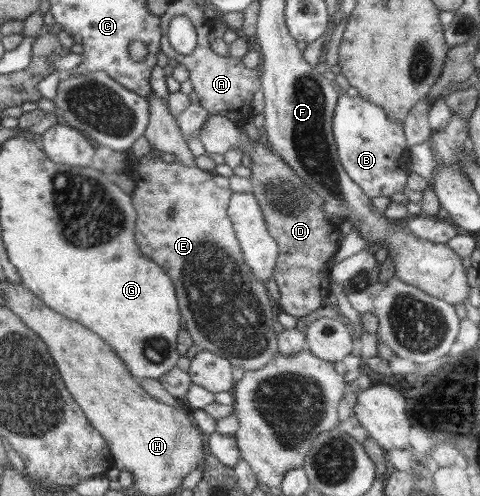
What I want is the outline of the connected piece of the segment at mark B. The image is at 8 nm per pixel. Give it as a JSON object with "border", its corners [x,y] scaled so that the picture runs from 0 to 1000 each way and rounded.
{"border":[[[710,188],[694,230],[694,272],[708,331],[763,395],[771,401],[813,397],[840,387],[854,351],[854,313],[838,246],[808,238],[798,218],[750,194],[729,196]]]}

